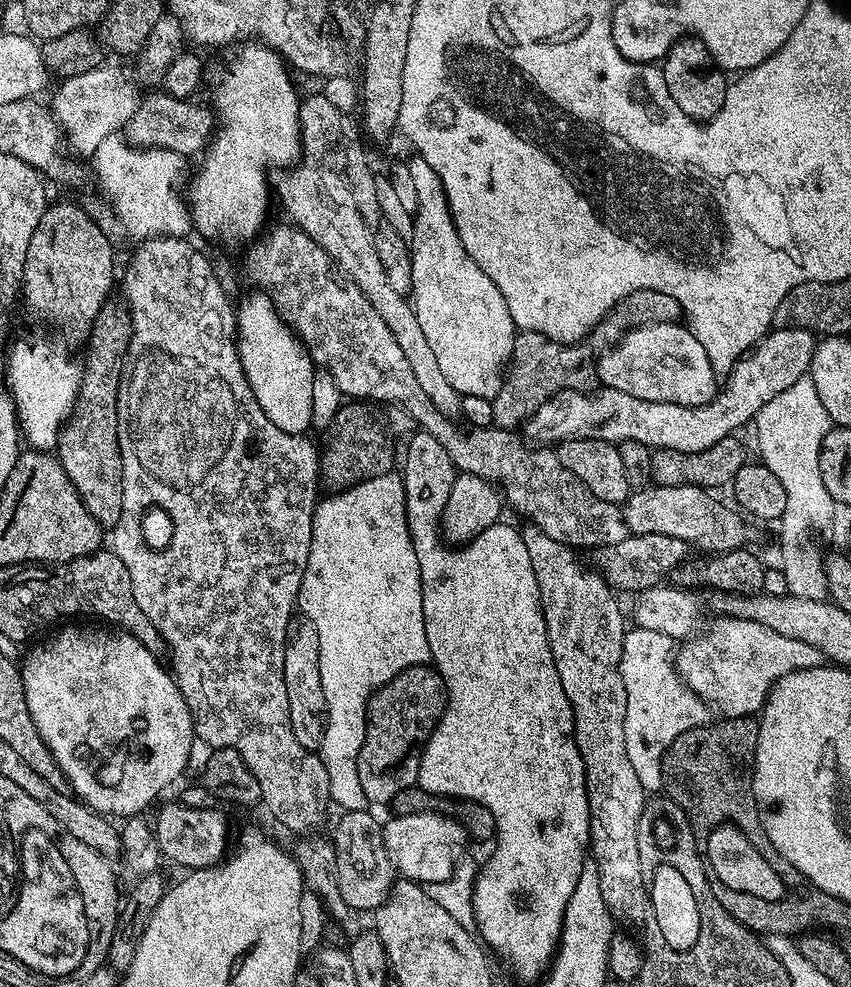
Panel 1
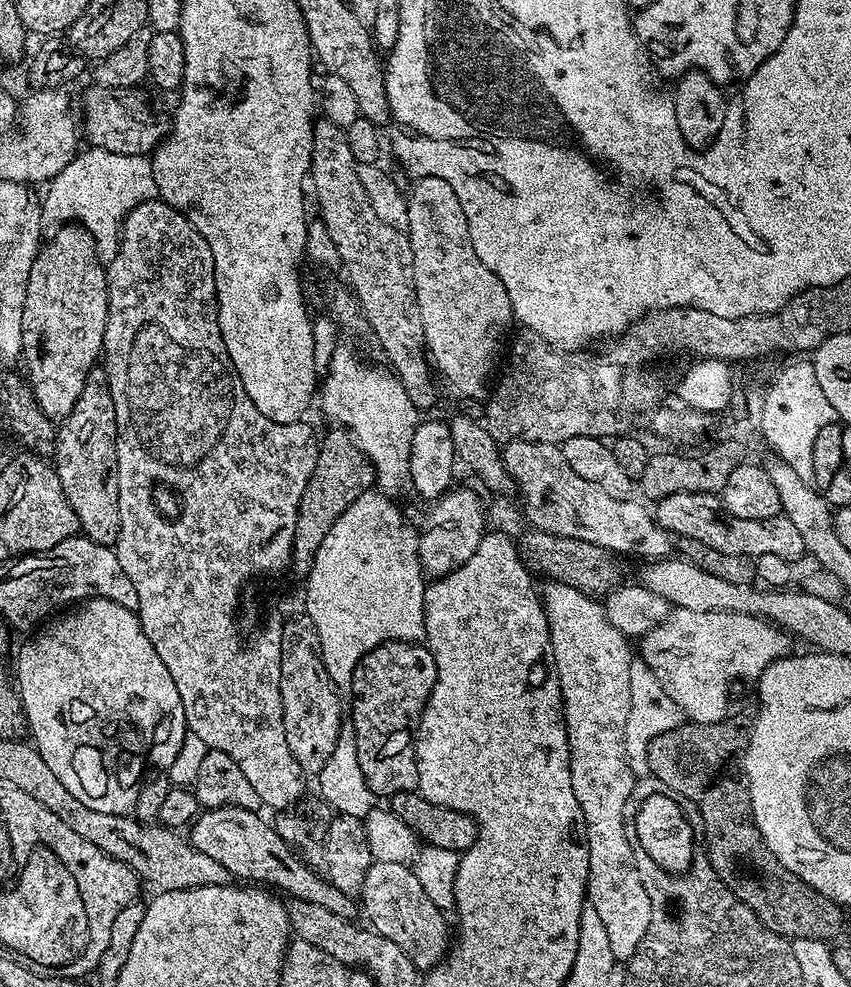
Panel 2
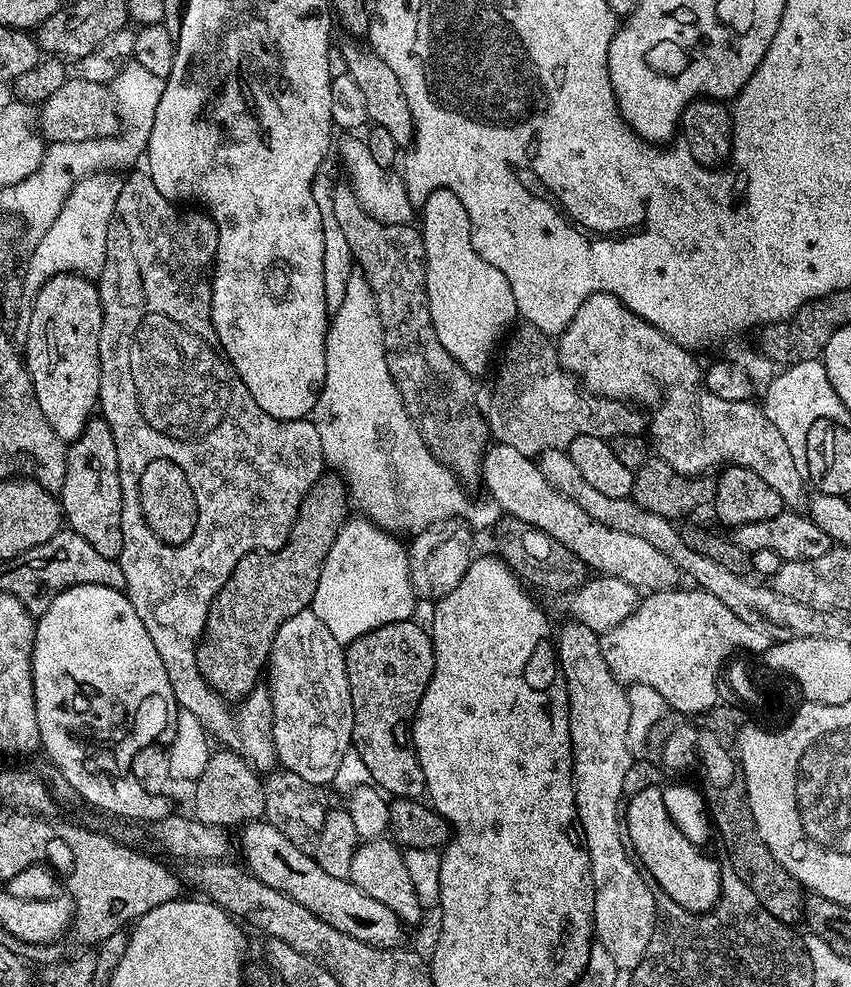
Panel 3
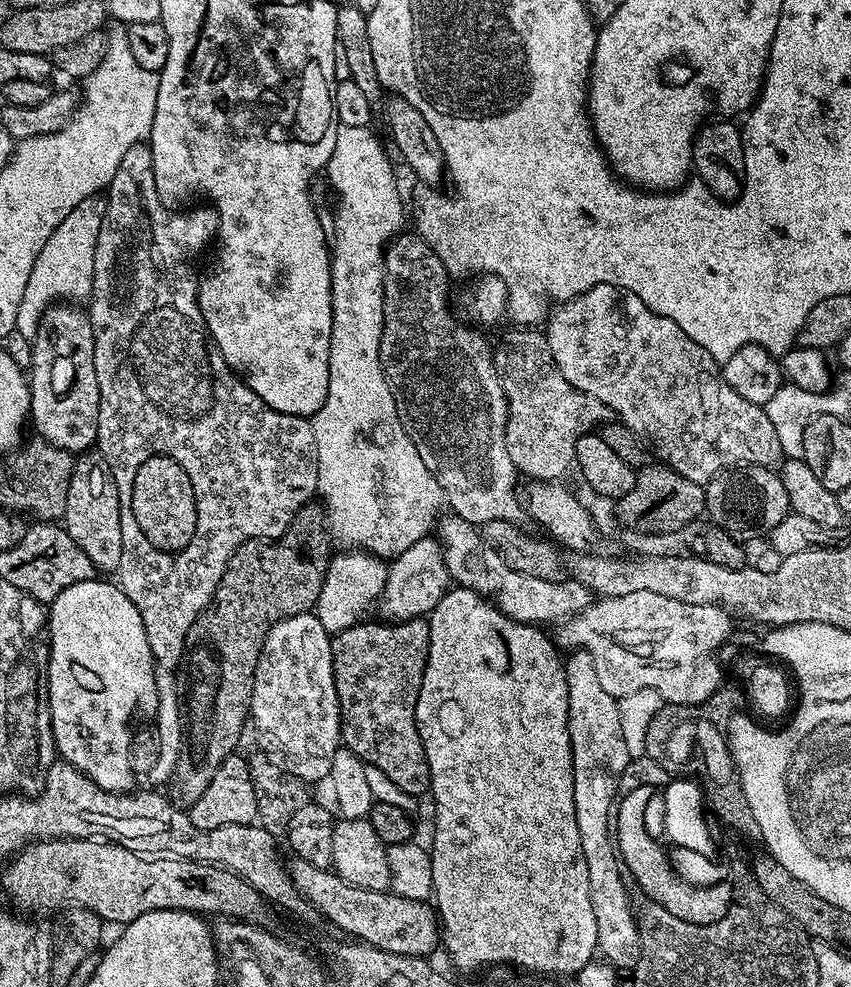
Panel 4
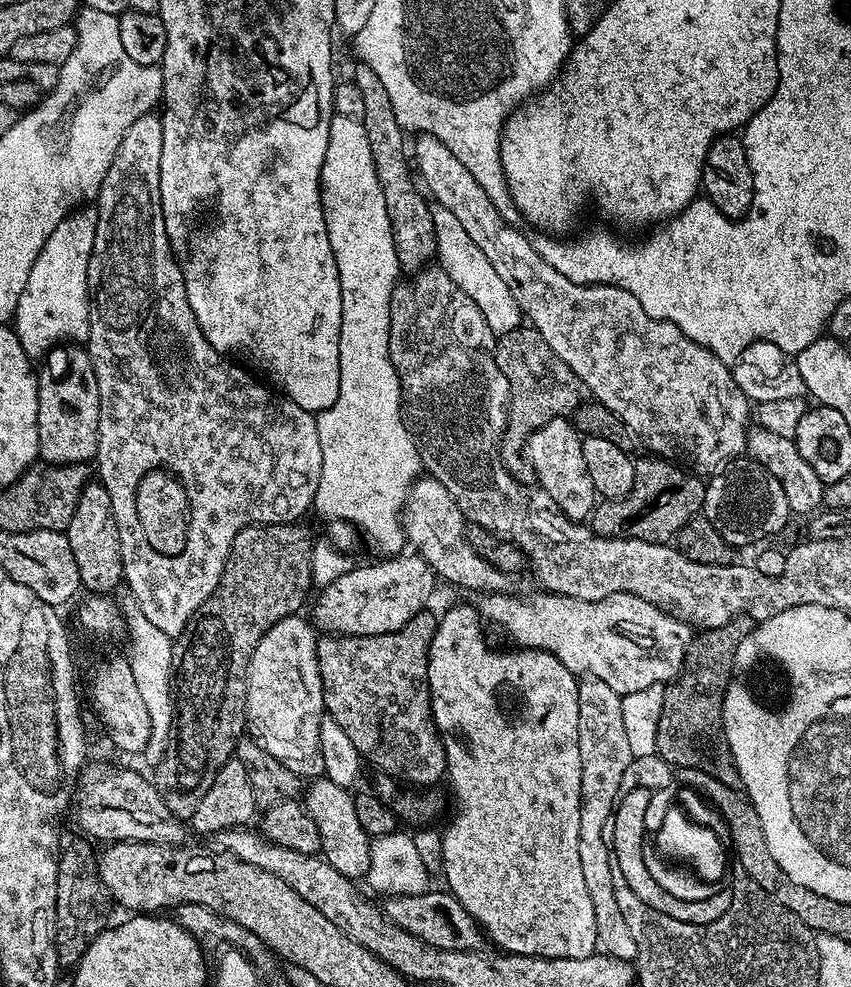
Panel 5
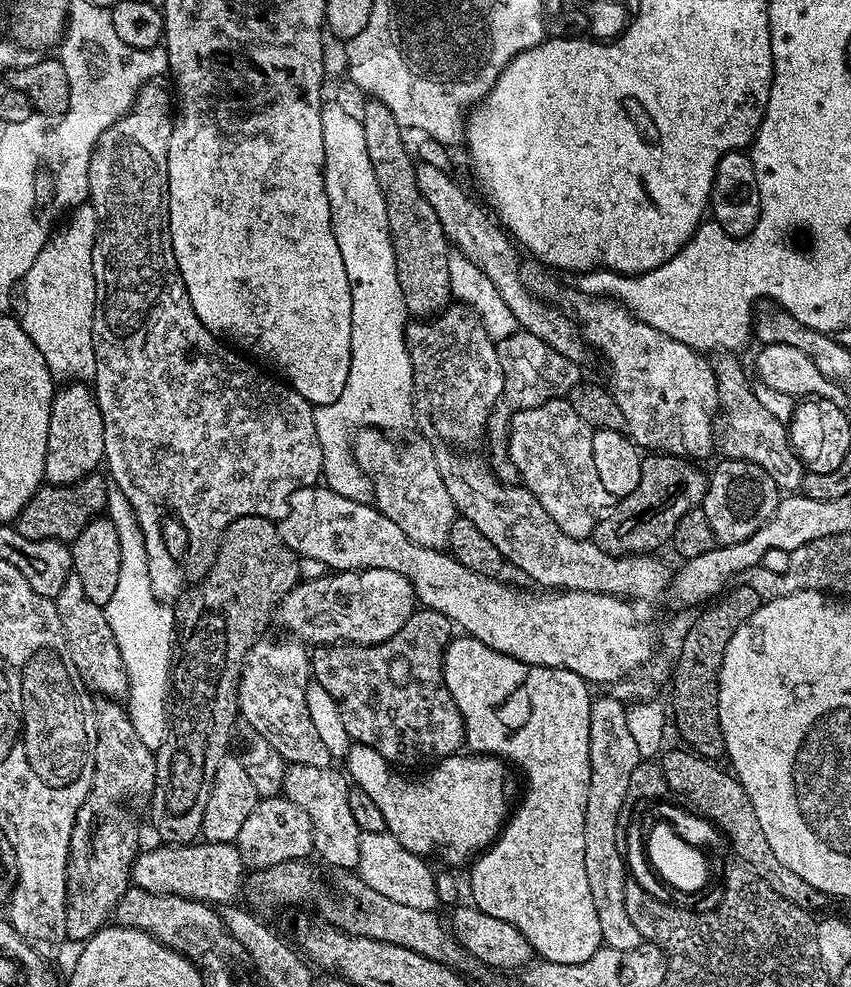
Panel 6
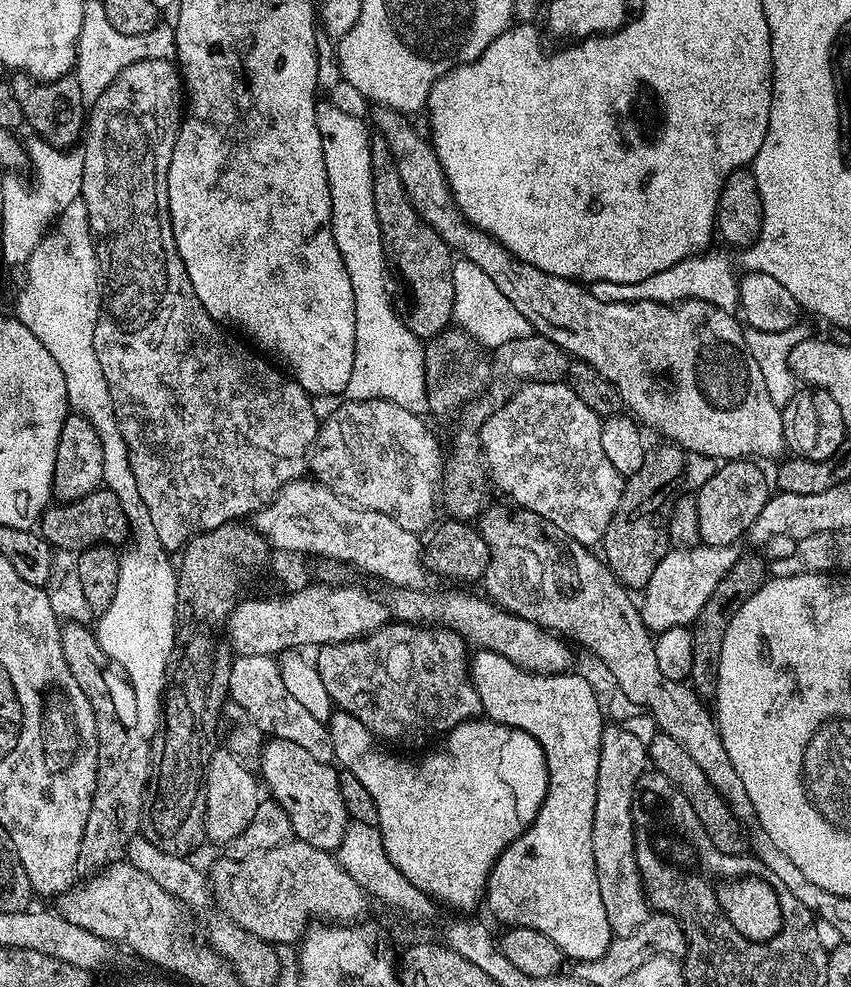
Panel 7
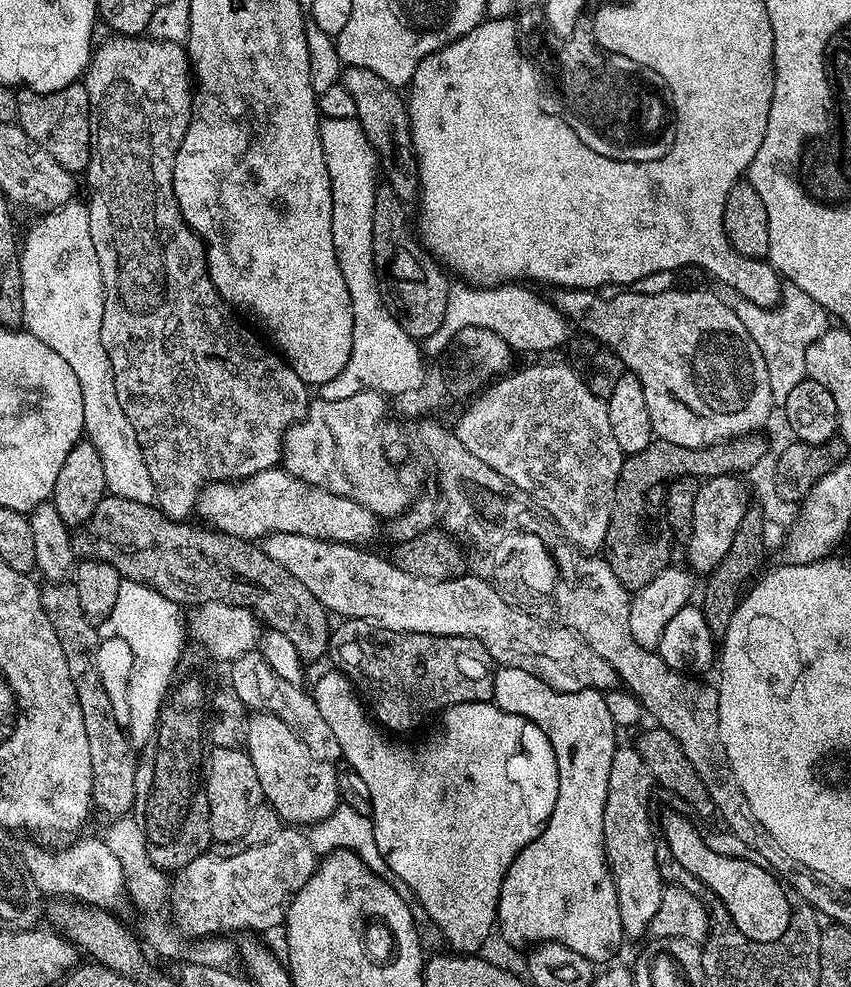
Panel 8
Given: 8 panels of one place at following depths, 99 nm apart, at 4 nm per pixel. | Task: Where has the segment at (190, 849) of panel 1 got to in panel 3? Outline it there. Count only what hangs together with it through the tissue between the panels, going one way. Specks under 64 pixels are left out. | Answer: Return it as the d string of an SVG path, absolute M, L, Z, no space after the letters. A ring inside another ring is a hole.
M263 819L253 820L251 824L243 825L239 832L243 867L258 878L258 882L266 882L270 890L278 890L278 894L294 898L298 906L306 906L310 914L322 918L322 922L330 922L334 930L342 930L342 934L358 938L358 942L366 942L375 948L398 948L405 943L405 929L394 910L358 890L351 880L326 874L326 870L318 866L315 855L308 853L307 856L277 825Z

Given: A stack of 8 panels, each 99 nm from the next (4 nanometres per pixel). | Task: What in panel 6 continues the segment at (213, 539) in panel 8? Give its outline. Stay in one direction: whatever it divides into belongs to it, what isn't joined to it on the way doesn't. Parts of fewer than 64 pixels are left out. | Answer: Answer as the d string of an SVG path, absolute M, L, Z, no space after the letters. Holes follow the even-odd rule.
M99 471L89 472L73 484L45 483L32 495L30 502L17 514L14 527L18 534L35 540L63 540L71 542L82 534L89 520L99 517L105 511L108 494L106 480Z

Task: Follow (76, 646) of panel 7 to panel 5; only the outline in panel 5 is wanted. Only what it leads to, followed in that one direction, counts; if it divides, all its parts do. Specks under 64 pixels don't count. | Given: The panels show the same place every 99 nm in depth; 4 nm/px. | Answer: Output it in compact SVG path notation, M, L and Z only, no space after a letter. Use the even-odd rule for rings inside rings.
M84 838L74 841L59 855L58 898L56 899L55 940L56 953L61 967L72 968L80 961L80 952L84 950L86 940L104 931L107 927L107 893L99 880L99 865L93 845Z

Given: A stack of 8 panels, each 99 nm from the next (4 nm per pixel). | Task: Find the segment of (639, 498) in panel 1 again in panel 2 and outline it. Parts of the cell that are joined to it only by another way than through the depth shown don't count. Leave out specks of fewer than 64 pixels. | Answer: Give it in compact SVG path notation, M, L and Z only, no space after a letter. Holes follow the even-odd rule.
M683 492L670 494L666 498L655 501L654 515L661 526L673 537L694 538L697 542L706 542L706 546L714 550L722 550L722 554L738 554L755 558L762 554L775 554L791 562L805 555L802 534L790 518L778 515L774 518L734 518L727 514L715 516L712 508L721 507L719 495L710 492Z

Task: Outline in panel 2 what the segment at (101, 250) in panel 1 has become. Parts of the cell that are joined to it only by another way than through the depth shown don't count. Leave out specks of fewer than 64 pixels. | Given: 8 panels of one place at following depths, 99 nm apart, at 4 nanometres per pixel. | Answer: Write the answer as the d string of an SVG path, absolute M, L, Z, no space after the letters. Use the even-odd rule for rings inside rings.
M78 223L61 224L55 229L52 237L41 243L34 262L30 266L30 278L26 286L26 306L22 306L22 364L28 367L27 383L30 385L38 406L53 422L65 420L74 410L74 402L78 402L78 394L82 394L82 386L90 374L90 370L97 367L104 351L104 335L106 334L106 318L108 317L108 273L105 265L96 257L96 243L91 234Z

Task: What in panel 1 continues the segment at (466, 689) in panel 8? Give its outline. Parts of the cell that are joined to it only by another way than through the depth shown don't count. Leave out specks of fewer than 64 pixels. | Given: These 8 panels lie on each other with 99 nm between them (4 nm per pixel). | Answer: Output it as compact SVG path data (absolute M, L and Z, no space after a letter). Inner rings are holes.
M419 664L413 668L402 670L402 674L398 674L391 680L389 684L384 684L382 687L372 695L368 702L368 725L366 726L366 738L362 742L362 750L358 754L358 782L362 782L362 794L366 794L369 805L376 806L376 804L384 804L384 806L391 805L392 799L398 794L402 794L402 790L413 787L418 778L418 766L420 759L424 753L426 742L430 738L430 734L436 729L436 724L442 718L444 707L448 705L448 687L444 684L444 679L440 677L440 673L436 671L435 667L428 664Z

